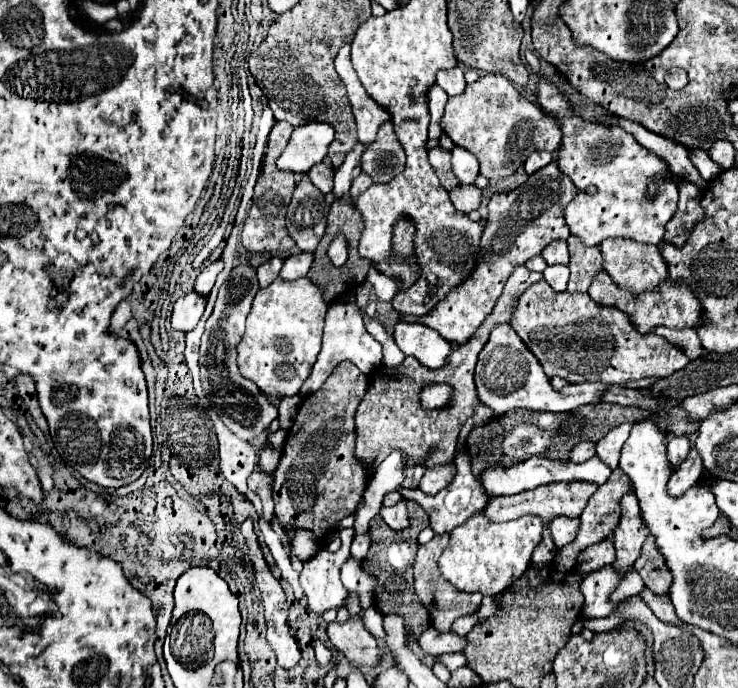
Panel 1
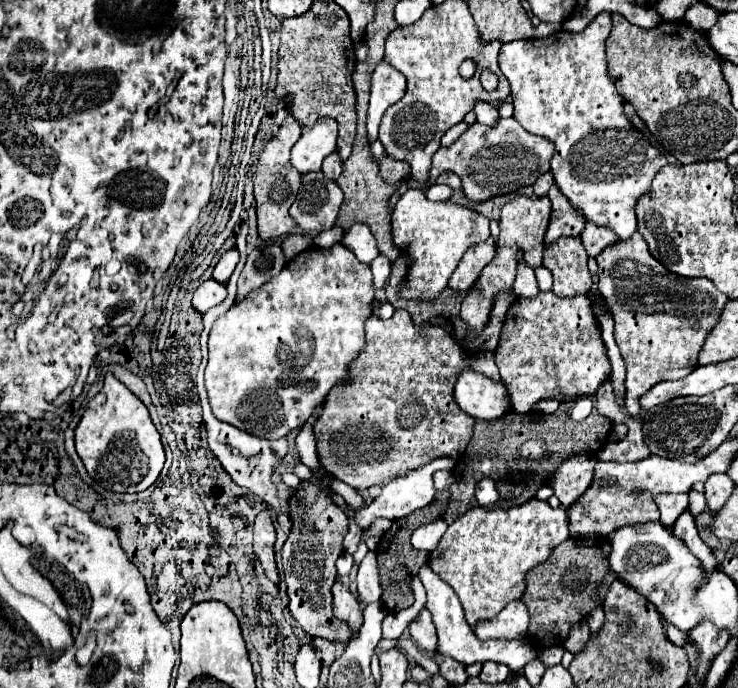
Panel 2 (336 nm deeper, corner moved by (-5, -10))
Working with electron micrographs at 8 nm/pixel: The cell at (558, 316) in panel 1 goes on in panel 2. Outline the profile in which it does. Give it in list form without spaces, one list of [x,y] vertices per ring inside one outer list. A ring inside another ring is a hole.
[[[541,292],[533,298],[517,298],[511,310],[505,314],[495,364],[499,368],[503,384],[509,388],[511,404],[515,412],[529,412],[531,406],[543,398],[555,398],[559,402],[573,402],[583,396],[593,396],[595,390],[607,380],[611,362],[607,358],[605,344],[599,334],[597,320],[593,316],[591,300],[587,296],[559,298],[553,292]]]

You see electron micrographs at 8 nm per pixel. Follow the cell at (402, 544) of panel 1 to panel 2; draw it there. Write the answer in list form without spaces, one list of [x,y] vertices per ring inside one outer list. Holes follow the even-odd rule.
[[[439,492],[435,496],[435,500],[421,508],[421,510],[415,510],[411,512],[409,516],[405,516],[403,520],[395,520],[391,524],[391,528],[381,536],[379,544],[377,544],[377,562],[379,562],[379,572],[381,572],[381,582],[383,582],[383,604],[387,606],[389,612],[399,612],[399,610],[405,610],[413,604],[413,590],[411,590],[411,580],[413,576],[417,576],[417,570],[423,562],[427,562],[427,552],[423,550],[415,550],[409,542],[411,534],[423,526],[423,524],[429,524],[433,520],[439,520],[443,514],[445,514],[445,508],[447,508],[447,502],[449,502],[449,492]]]

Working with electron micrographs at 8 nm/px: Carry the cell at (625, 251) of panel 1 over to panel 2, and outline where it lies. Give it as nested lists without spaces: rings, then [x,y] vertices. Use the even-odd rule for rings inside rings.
[[[585,222],[585,230],[581,234],[581,240],[583,240],[583,246],[587,250],[587,256],[597,256],[605,246],[611,246],[613,242],[617,242],[617,234],[611,232],[609,228],[605,226],[597,226],[593,222]]]

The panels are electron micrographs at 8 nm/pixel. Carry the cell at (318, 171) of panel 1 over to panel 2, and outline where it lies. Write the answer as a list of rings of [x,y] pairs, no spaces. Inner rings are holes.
[[[333,152],[331,156],[327,156],[327,158],[323,160],[323,168],[321,168],[321,172],[323,172],[329,180],[337,180],[339,174],[341,174],[341,166],[343,166],[343,162],[341,162],[339,154]]]

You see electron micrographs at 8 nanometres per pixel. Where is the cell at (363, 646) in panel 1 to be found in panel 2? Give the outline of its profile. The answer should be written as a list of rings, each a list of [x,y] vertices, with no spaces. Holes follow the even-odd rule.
[[[341,580],[333,584],[333,606],[335,606],[335,616],[339,616],[343,622],[347,622],[357,632],[359,626],[363,624],[361,604],[357,596]]]

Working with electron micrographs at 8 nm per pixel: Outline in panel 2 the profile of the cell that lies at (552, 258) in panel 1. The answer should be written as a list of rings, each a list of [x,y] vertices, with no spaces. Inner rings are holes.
[[[565,236],[551,246],[545,246],[543,266],[553,274],[551,292],[555,296],[587,294],[593,284],[579,236]]]

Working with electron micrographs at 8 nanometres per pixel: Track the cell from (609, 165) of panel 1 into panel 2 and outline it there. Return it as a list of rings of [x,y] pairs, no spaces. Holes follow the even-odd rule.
[[[603,12],[587,26],[585,32],[567,34],[555,32],[547,38],[527,38],[503,44],[499,50],[499,68],[511,84],[515,120],[537,136],[549,138],[555,144],[551,158],[551,174],[561,192],[579,208],[585,220],[611,228],[619,238],[631,238],[637,230],[635,202],[651,188],[651,180],[667,158],[653,148],[647,138],[629,122],[623,112],[623,96],[617,92],[607,74],[605,40],[611,32],[611,14]]]

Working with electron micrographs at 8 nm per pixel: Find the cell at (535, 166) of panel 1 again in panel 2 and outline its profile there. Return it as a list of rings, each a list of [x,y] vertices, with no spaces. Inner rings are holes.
[[[547,172],[547,174],[543,174],[537,182],[535,182],[535,196],[547,196],[547,192],[549,192],[549,188],[553,186],[553,176],[551,176],[551,172]]]

